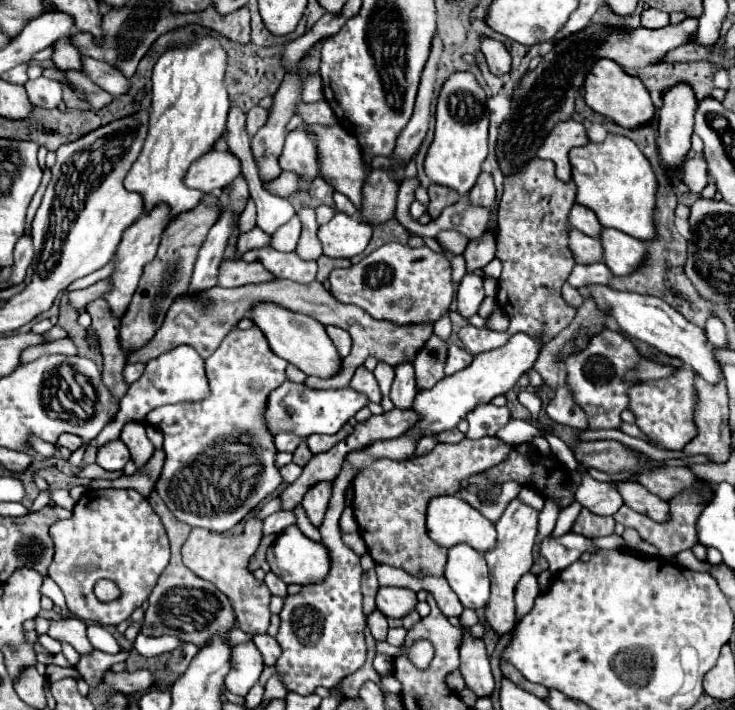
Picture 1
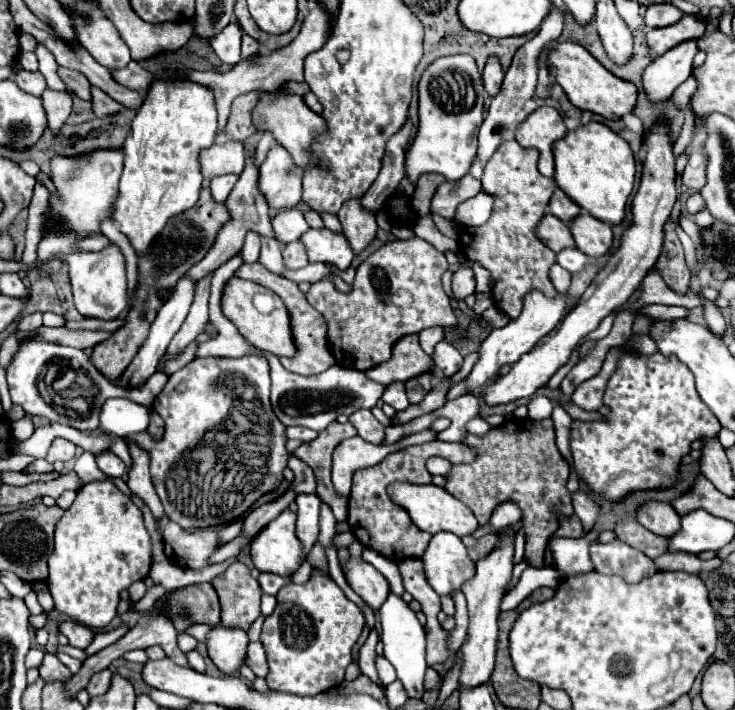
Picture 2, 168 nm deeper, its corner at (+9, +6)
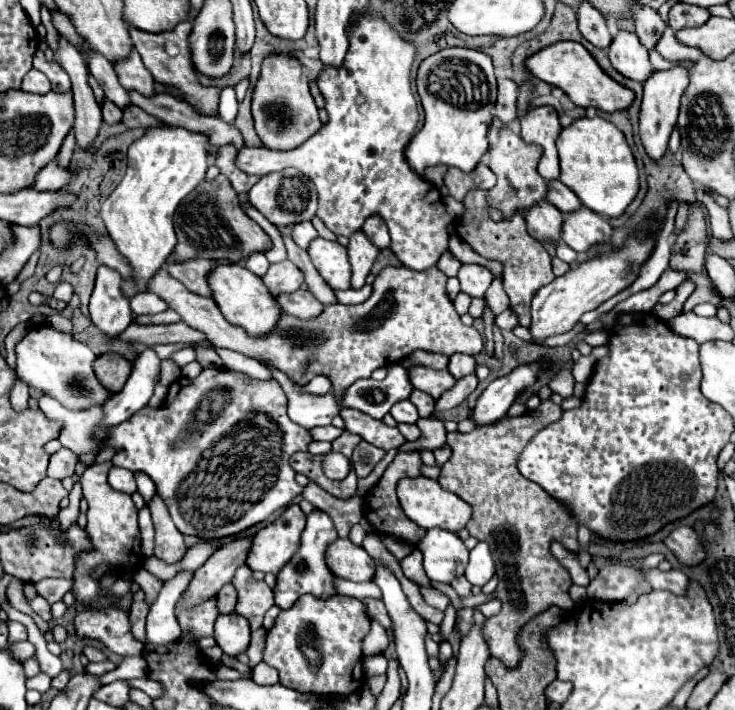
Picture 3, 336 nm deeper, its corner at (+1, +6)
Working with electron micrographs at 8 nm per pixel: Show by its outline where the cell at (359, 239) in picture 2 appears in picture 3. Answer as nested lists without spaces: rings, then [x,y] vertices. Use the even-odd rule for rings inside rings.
[[[358,231],[350,237],[350,245],[348,245],[348,261],[352,267],[350,287],[360,289],[366,283],[366,277],[372,269],[376,255],[378,255],[376,245],[370,245],[370,239],[364,237],[362,231]]]

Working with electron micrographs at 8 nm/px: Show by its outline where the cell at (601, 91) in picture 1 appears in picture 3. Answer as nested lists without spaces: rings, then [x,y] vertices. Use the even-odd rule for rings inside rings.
[[[554,43],[546,49],[540,49],[538,53],[530,55],[526,61],[526,69],[540,81],[546,81],[552,87],[562,89],[574,105],[578,107],[596,107],[606,113],[628,109],[634,101],[634,91],[628,87],[618,85],[614,79],[610,79],[594,61],[594,57],[580,45],[580,43]]]

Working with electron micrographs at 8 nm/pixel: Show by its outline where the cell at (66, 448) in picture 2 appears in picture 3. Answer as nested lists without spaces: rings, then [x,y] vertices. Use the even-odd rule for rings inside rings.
[[[62,447],[60,451],[56,451],[50,457],[50,465],[48,465],[48,475],[52,479],[62,481],[64,477],[74,477],[76,471],[76,453],[72,453],[70,449]]]

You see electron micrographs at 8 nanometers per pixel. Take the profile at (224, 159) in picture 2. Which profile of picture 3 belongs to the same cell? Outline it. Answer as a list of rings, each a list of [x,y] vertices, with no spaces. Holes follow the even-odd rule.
[[[360,13],[350,27],[350,49],[346,53],[346,61],[340,69],[324,67],[324,73],[318,79],[318,87],[326,99],[326,111],[330,113],[330,121],[314,133],[300,147],[290,151],[274,151],[268,147],[244,147],[238,151],[236,165],[250,175],[264,177],[274,171],[282,171],[286,167],[296,167],[302,175],[310,177],[318,191],[318,217],[322,223],[336,235],[350,237],[362,229],[364,221],[372,215],[384,219],[388,233],[392,237],[390,249],[400,259],[400,263],[414,271],[430,269],[438,263],[442,253],[448,251],[448,227],[452,225],[452,217],[446,211],[438,189],[426,179],[418,177],[406,161],[406,145],[412,139],[418,123],[416,99],[410,89],[410,67],[414,61],[414,45],[404,41],[388,21],[378,15]]]

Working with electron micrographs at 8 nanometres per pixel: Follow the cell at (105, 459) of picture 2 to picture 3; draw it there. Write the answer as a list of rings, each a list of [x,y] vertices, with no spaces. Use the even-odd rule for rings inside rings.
[[[112,467],[110,473],[108,473],[108,483],[112,489],[116,491],[122,491],[122,493],[128,493],[132,495],[136,491],[136,481],[134,481],[134,473],[128,471],[128,469],[122,469],[122,467]]]

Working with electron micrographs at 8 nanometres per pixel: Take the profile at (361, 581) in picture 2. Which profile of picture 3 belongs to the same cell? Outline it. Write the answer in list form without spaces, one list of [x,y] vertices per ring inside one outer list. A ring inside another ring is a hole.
[[[336,539],[330,543],[326,551],[326,565],[328,569],[342,579],[348,581],[372,581],[374,575],[374,559],[360,547],[354,545],[350,539]]]

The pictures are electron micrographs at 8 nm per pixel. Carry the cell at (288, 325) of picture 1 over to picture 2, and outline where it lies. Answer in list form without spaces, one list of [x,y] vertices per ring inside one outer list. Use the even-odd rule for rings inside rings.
[[[232,277],[226,283],[224,295],[222,295],[222,313],[238,327],[240,335],[256,349],[278,355],[278,357],[294,357],[294,353],[298,351],[294,345],[290,313],[284,301],[278,295],[274,295],[274,291],[262,285],[256,285],[252,281]]]

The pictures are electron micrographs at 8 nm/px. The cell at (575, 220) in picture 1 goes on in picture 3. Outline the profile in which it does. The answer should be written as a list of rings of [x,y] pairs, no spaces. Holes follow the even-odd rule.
[[[558,179],[556,181],[550,181],[550,183],[546,183],[548,185],[548,195],[546,195],[546,199],[552,203],[552,205],[556,205],[562,213],[570,213],[570,211],[574,211],[574,209],[578,209],[582,203],[580,203],[580,199],[576,197],[576,193],[572,193],[564,183],[560,183]]]

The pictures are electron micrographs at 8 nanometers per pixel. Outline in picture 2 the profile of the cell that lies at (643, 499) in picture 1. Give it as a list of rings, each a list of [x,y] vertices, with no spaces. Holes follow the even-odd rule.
[[[654,499],[642,503],[636,509],[636,519],[652,533],[666,537],[672,537],[680,529],[680,515],[672,509],[672,505]]]

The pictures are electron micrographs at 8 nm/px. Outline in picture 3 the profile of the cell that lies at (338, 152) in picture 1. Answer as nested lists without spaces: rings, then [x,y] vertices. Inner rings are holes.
[[[270,53],[262,61],[260,77],[254,85],[252,95],[252,117],[262,143],[268,149],[278,151],[288,151],[302,145],[308,135],[314,135],[322,127],[318,109],[310,93],[308,77],[304,75],[300,61],[290,53]]]

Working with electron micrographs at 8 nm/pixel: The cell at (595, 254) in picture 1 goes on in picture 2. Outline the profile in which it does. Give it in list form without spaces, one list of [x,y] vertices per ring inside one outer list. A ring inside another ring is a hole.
[[[546,213],[544,219],[540,221],[538,237],[542,239],[542,243],[546,243],[556,253],[568,247],[576,247],[574,237],[570,237],[570,227],[562,223],[560,219],[556,219],[552,213]]]

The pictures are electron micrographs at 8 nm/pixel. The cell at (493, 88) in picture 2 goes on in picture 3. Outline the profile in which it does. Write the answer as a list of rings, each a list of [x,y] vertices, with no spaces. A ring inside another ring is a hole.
[[[500,79],[498,81],[498,101],[496,101],[496,117],[508,125],[512,123],[518,113],[516,113],[516,107],[518,107],[518,87],[514,81],[510,79]]]

